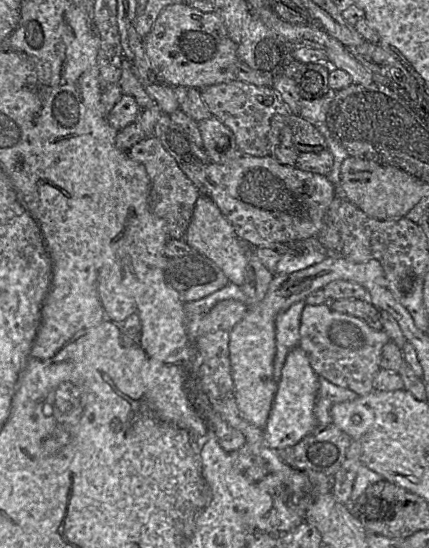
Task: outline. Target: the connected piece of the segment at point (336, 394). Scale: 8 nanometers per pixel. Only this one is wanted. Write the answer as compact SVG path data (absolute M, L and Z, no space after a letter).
M318 377L318 391L314 406L317 425L332 423L331 407L334 404L351 401L357 397L358 395L355 392Z

